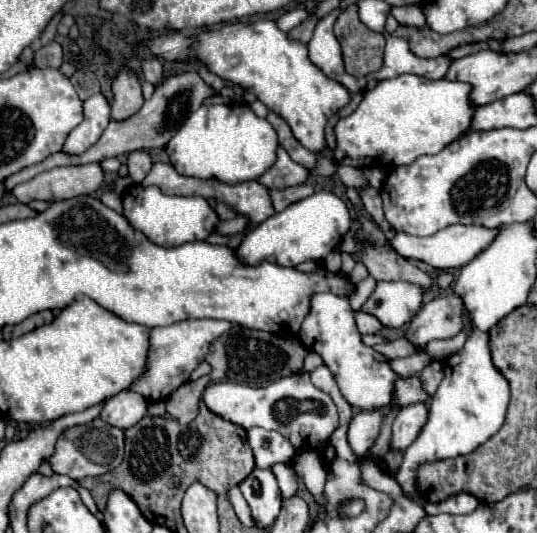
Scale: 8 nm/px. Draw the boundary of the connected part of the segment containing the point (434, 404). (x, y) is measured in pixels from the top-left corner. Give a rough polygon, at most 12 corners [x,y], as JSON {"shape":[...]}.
{"shape":[[475,329],[447,359],[429,419],[395,475],[467,455],[505,421],[509,383]]}

